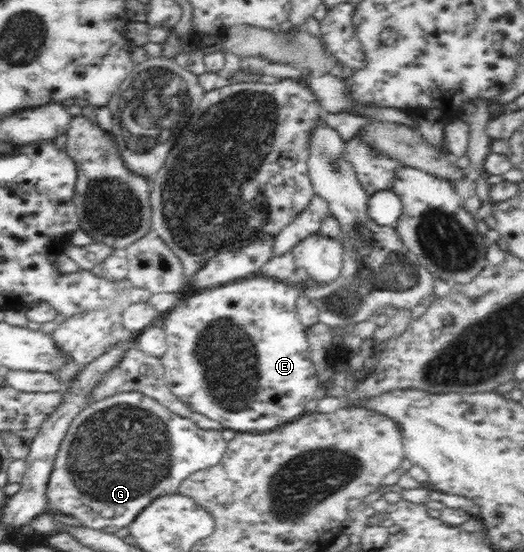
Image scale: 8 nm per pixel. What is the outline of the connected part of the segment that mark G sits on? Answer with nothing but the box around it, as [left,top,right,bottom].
[47,393,226,534]

